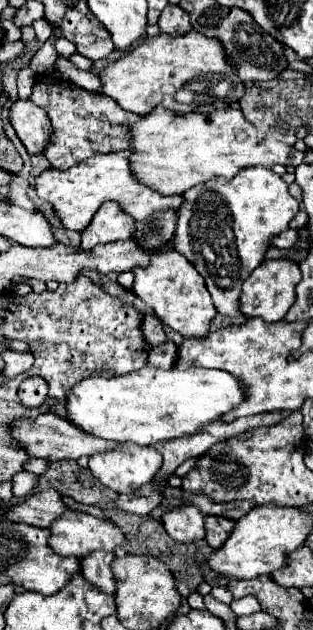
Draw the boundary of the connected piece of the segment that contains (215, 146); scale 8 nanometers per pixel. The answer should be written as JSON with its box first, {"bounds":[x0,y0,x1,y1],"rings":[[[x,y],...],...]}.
{"bounds":[128,107,294,195],"rings":[[[156,107],[150,115],[144,115],[140,121],[128,125],[130,131],[130,171],[132,177],[138,183],[144,183],[146,187],[162,193],[162,195],[182,195],[188,187],[194,187],[196,183],[206,183],[212,177],[224,177],[232,179],[240,169],[252,167],[252,165],[266,165],[272,167],[276,163],[288,165],[290,163],[290,151],[294,147],[284,145],[272,137],[266,137],[262,131],[258,131],[254,125],[250,125],[240,109],[218,109],[210,113],[186,113],[178,115],[164,107]]]}

